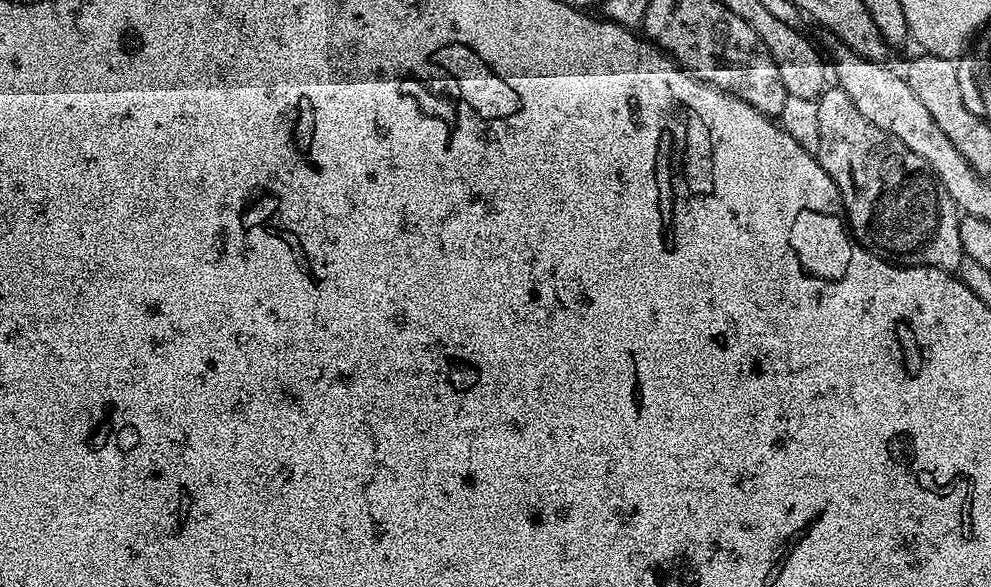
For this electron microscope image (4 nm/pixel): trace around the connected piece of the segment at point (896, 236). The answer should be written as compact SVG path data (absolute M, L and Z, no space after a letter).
M839 86L825 88L816 105L818 150L815 155L822 170L838 186L852 239L867 252L893 264L903 264L905 268L930 266L955 273L966 258L962 238L958 238L961 213L932 167L914 154L910 146L886 134L886 130L878 130L850 102L850 94Z

